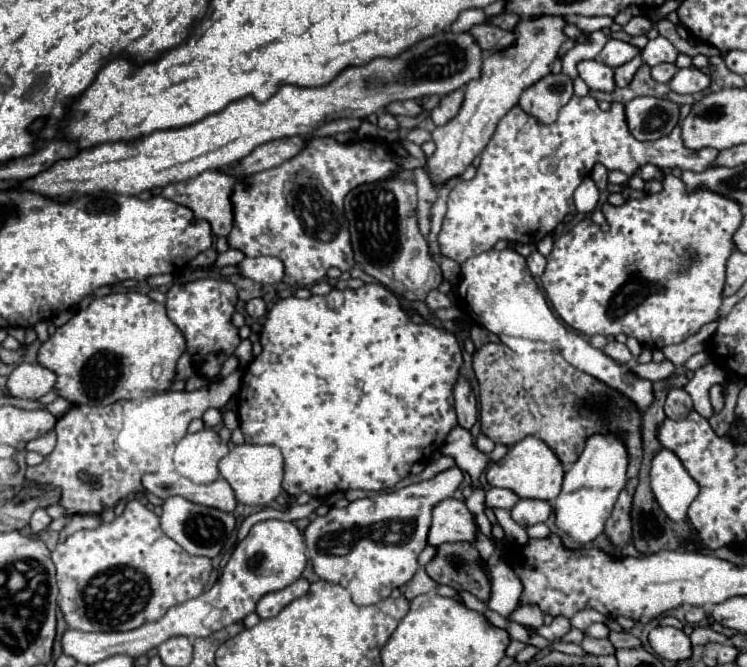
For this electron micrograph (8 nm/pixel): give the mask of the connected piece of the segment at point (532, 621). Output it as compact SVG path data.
M519 606L517 610L513 610L509 614L509 618L513 622L519 622L523 626L533 626L533 628L539 628L543 626L543 614L537 606Z

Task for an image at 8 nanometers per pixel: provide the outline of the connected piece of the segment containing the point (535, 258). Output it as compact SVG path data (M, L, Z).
M533 252L531 256L527 256L527 266L529 266L529 270L531 270L533 276L541 276L543 270L545 270L545 264L547 264L547 260L539 252Z

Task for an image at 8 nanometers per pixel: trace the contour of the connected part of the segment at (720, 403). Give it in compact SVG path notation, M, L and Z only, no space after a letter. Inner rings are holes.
M719 384L714 385L709 392L710 401L715 413L719 413L724 407L723 387Z

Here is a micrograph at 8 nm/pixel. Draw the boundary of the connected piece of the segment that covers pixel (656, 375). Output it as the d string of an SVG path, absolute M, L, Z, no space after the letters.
M663 360L663 362L649 362L649 364L635 364L631 368L639 378L647 378L651 382L655 380L667 380L673 372L675 372L675 364L671 360Z

